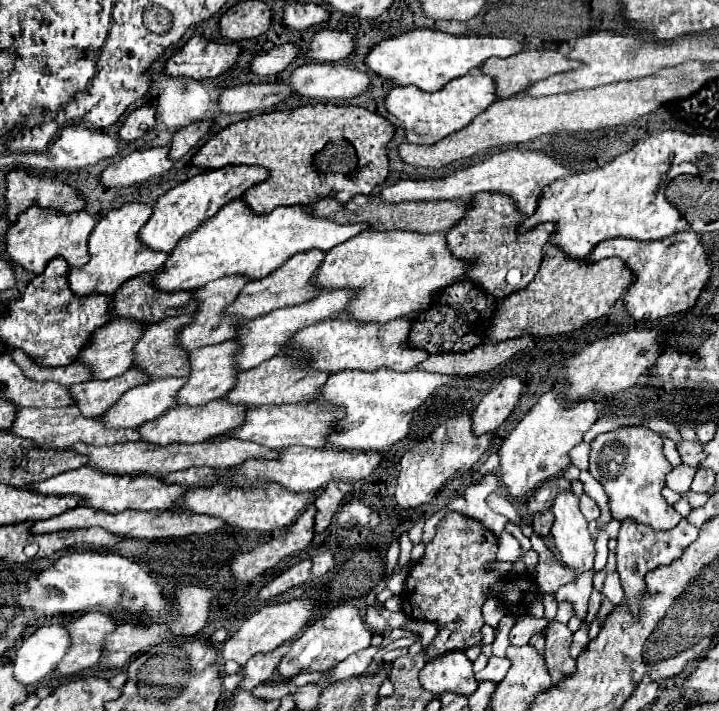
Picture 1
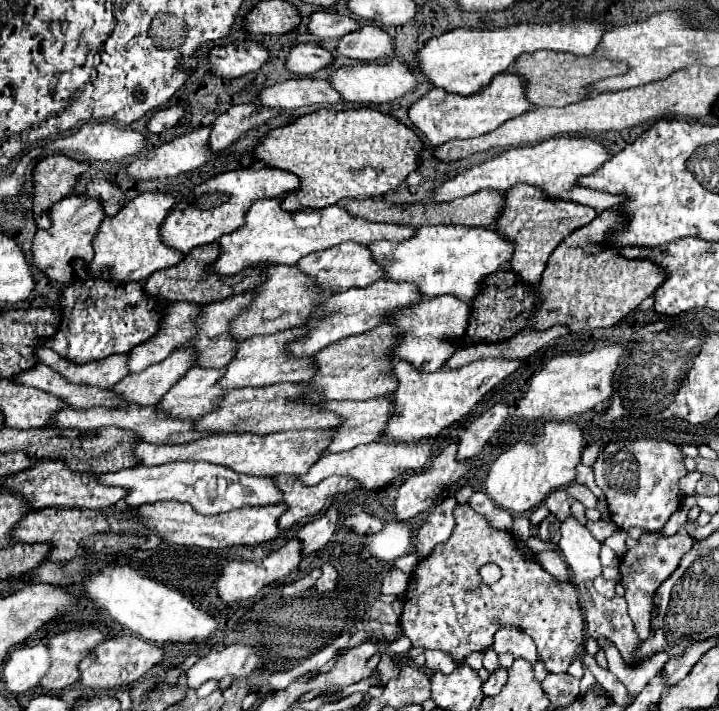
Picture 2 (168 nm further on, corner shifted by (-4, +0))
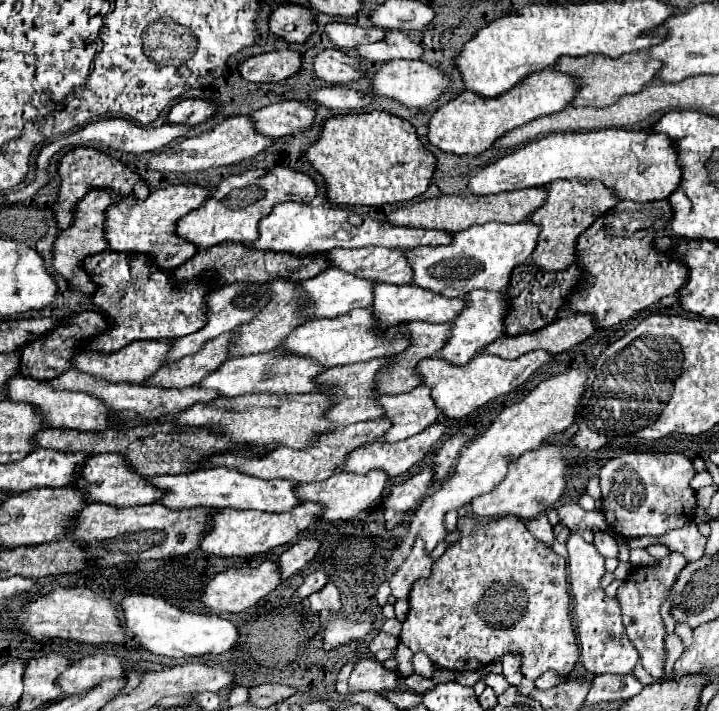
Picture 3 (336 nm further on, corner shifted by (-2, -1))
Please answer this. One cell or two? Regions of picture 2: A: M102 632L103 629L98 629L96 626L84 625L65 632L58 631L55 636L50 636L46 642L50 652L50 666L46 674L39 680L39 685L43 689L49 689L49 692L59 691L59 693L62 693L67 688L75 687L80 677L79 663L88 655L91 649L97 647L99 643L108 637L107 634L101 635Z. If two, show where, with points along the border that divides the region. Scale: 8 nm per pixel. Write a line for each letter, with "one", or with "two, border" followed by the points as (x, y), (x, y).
A: one

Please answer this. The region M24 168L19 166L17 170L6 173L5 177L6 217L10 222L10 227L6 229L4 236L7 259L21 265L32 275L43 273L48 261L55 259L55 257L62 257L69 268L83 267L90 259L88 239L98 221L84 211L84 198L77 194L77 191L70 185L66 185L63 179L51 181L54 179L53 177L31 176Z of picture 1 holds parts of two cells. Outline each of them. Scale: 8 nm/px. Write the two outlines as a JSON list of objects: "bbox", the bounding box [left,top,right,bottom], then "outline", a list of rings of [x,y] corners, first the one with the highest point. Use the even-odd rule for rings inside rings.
[{"bbox":[6,166,84,224],"outline":[[[19,166],[17,170],[6,173],[6,217],[10,224],[16,223],[19,214],[22,214],[22,211],[26,211],[27,208],[32,206],[65,214],[84,210],[84,198],[80,194],[77,194],[77,191],[70,187],[70,185],[66,185],[63,179],[59,178],[59,181],[51,181],[54,179],[53,177],[41,178],[31,176],[24,168],[23,166]]]},{"bbox":[4,206,98,275],"outline":[[[32,206],[22,211],[16,223],[10,224],[4,236],[7,259],[21,265],[32,275],[40,275],[48,261],[62,257],[69,268],[83,267],[90,259],[88,239],[98,221],[84,210],[57,213]]]}]

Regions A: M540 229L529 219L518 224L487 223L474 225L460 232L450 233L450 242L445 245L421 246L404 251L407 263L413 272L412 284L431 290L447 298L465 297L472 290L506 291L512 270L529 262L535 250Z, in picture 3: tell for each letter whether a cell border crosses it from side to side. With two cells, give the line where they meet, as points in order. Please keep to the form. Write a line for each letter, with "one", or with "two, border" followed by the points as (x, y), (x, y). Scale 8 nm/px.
A: one

